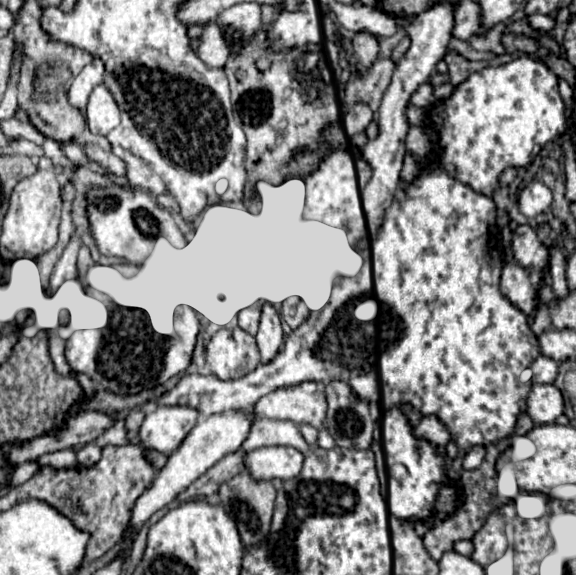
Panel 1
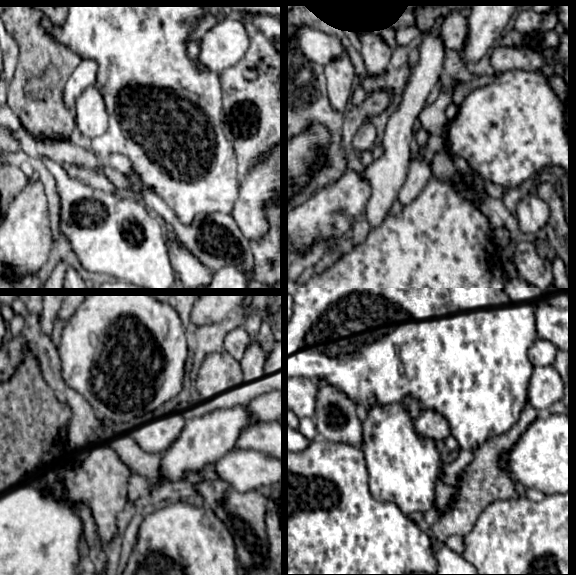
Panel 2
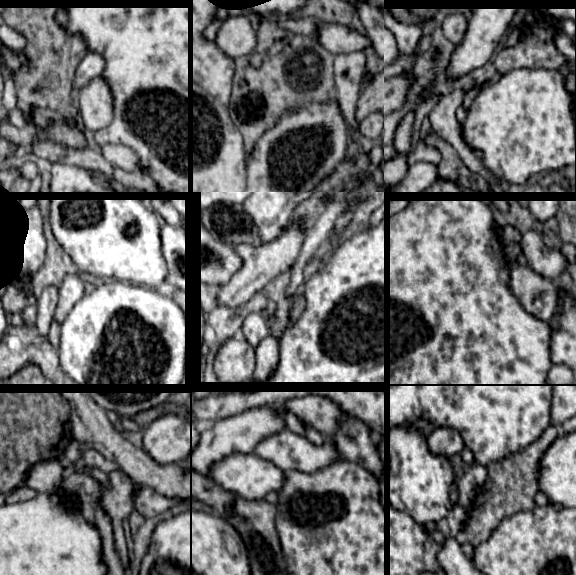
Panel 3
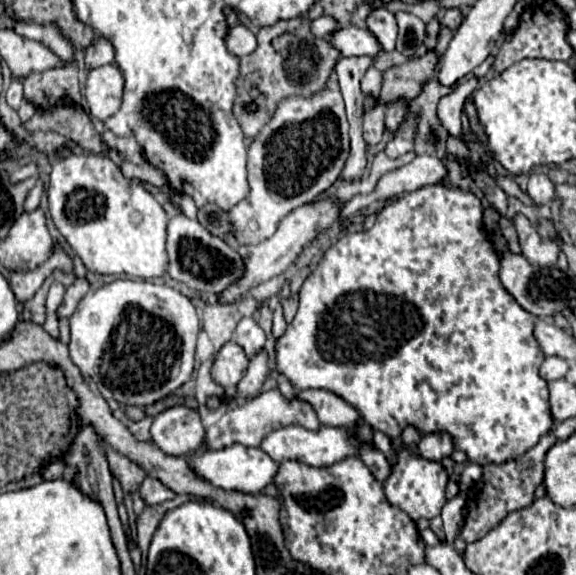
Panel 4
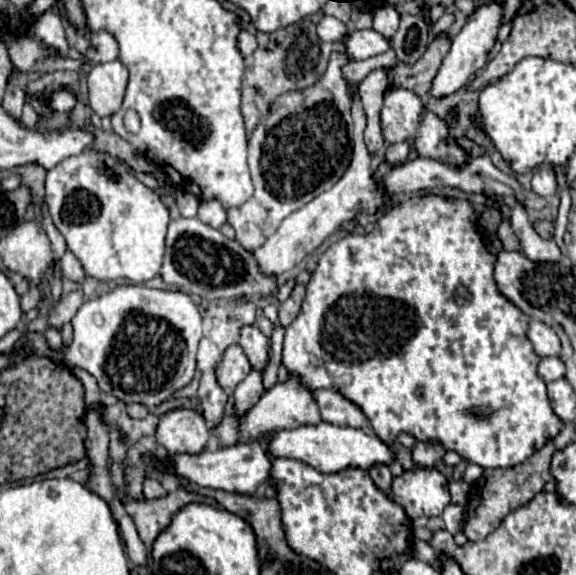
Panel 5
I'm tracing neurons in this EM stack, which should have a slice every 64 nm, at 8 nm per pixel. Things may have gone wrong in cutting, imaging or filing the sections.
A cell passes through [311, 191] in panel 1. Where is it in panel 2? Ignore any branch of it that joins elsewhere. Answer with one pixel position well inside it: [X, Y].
[327, 216]

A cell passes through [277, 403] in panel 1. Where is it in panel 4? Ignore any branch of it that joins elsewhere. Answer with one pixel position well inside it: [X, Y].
[333, 411]

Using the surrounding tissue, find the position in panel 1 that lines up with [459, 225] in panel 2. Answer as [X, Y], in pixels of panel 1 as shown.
[460, 209]

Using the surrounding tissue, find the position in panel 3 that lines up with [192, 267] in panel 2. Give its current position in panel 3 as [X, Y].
[207, 254]

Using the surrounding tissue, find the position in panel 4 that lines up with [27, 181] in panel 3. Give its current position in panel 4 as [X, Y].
[32, 174]

